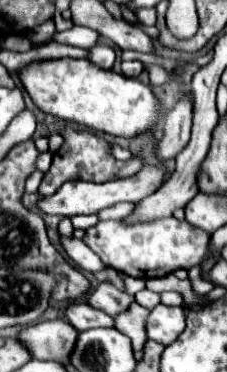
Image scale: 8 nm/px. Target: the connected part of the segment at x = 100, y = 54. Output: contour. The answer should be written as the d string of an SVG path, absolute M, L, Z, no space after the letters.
M97 43L97 45L91 49L89 59L91 59L95 65L103 67L103 69L111 69L111 67L113 67L113 61L115 61L115 51L113 51L109 45L105 45L105 43Z

